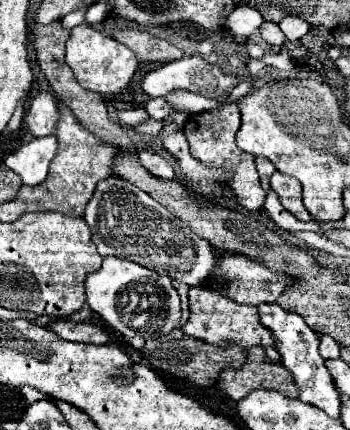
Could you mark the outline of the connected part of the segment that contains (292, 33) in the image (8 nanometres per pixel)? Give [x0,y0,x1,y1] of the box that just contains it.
[279,16,309,40]

